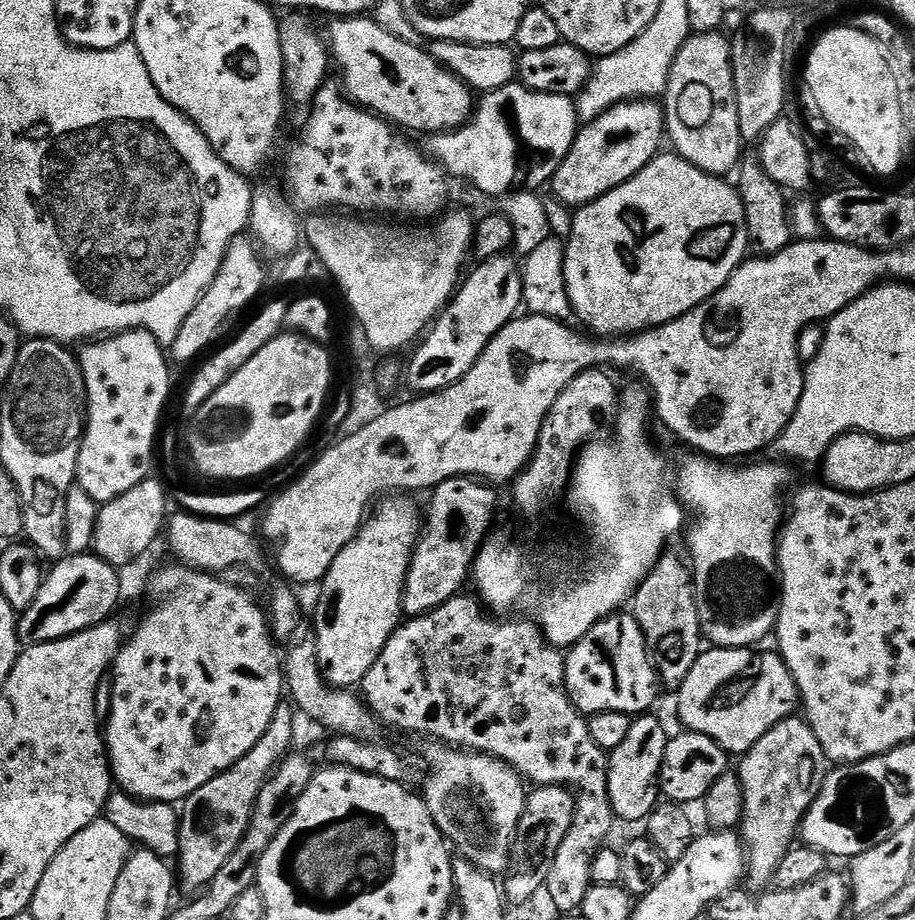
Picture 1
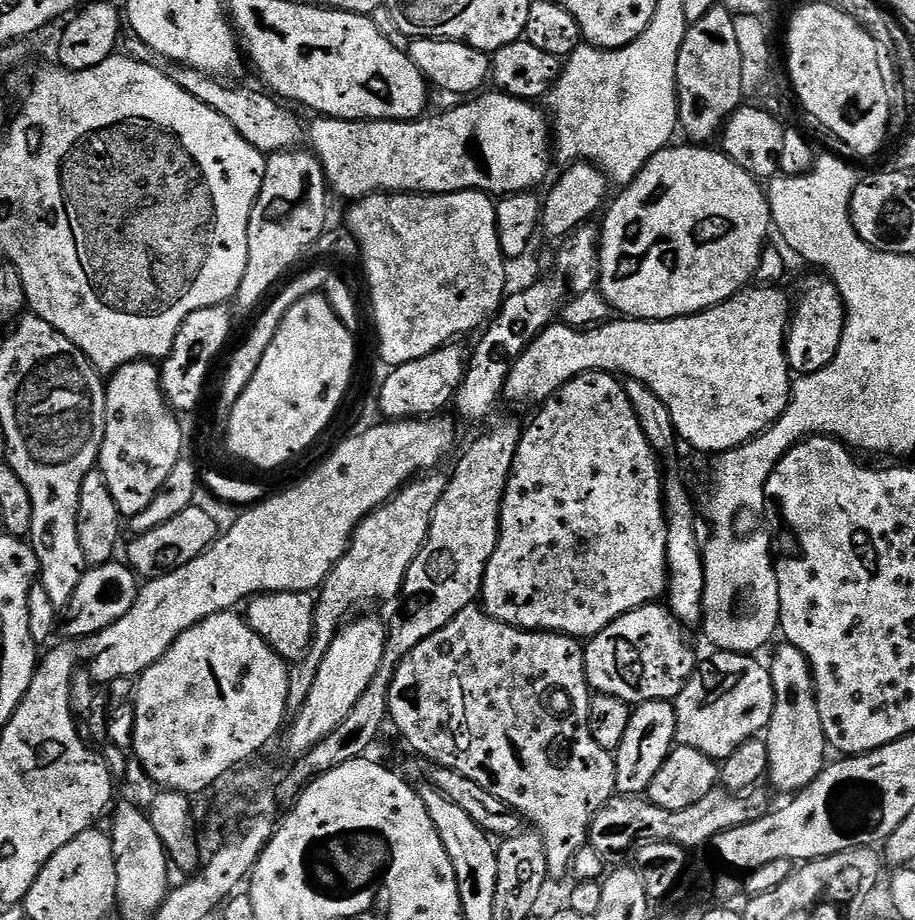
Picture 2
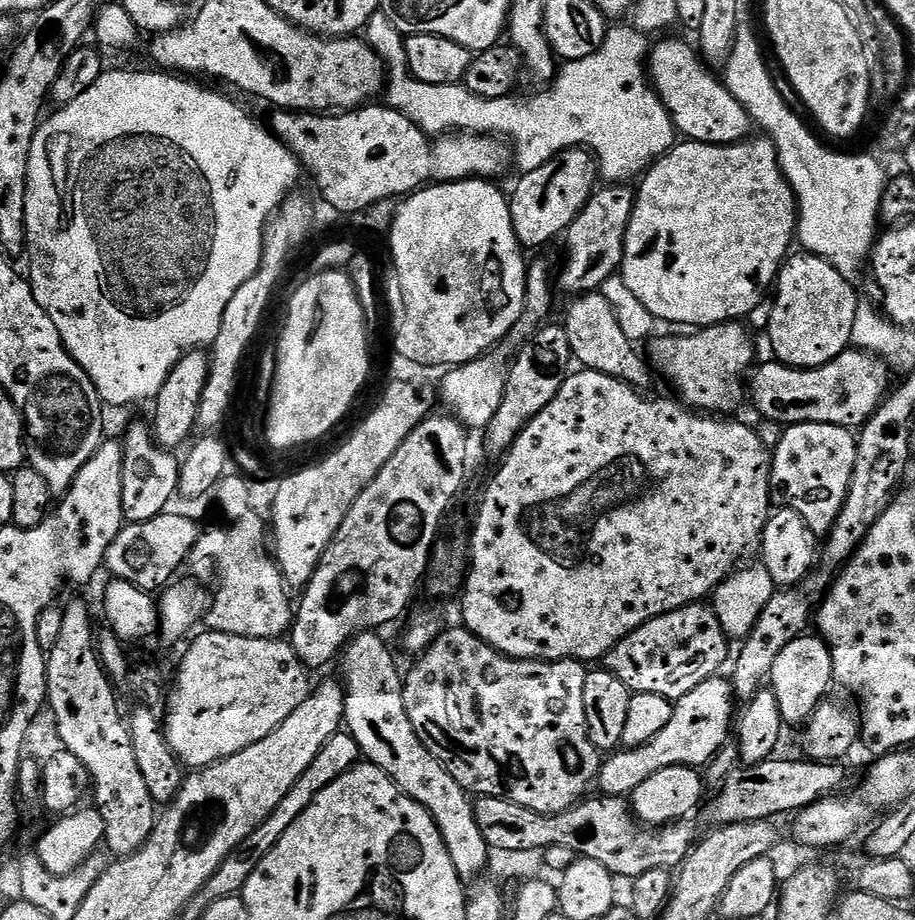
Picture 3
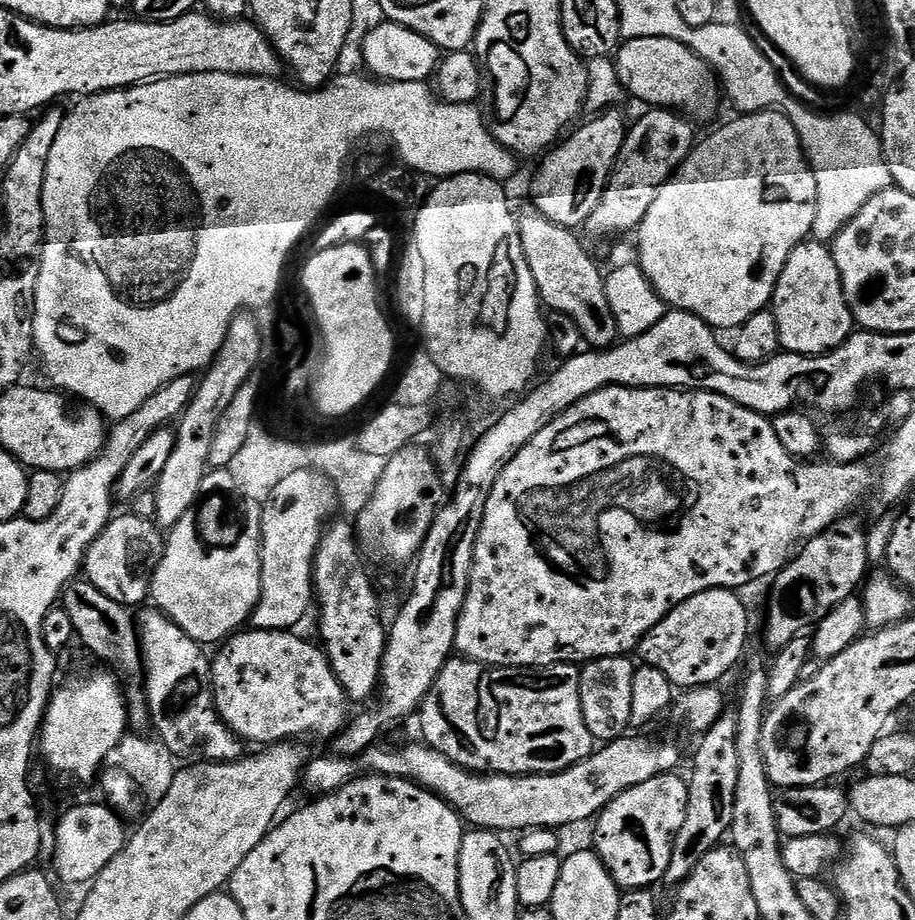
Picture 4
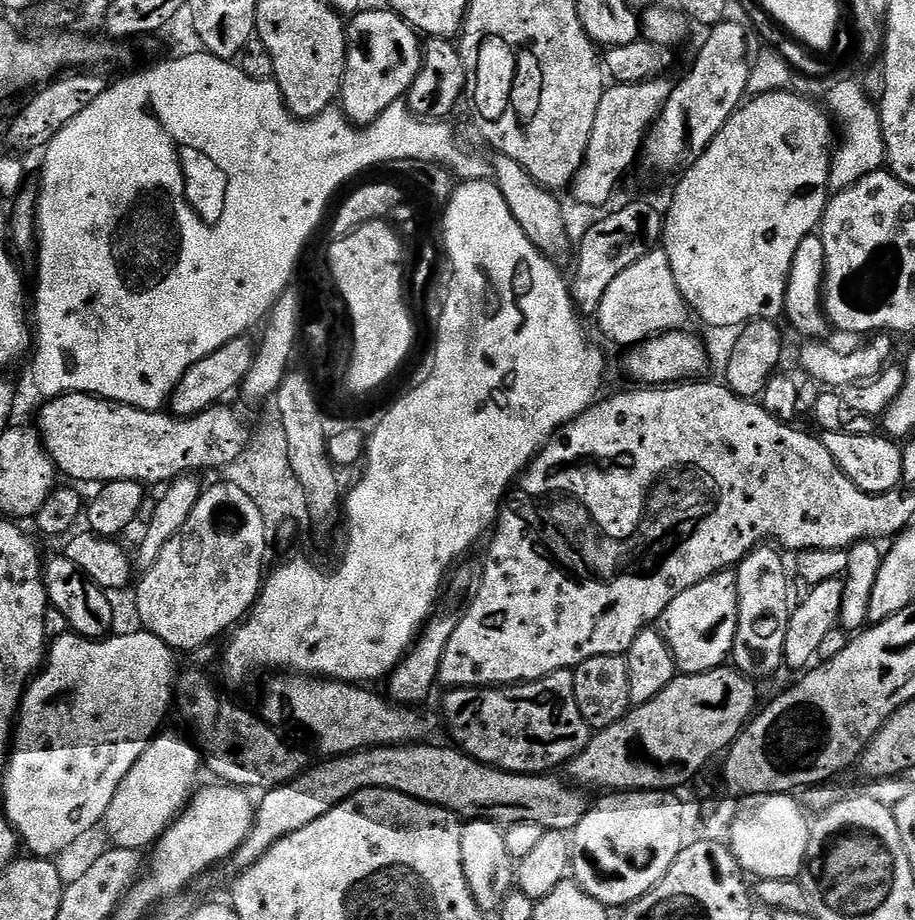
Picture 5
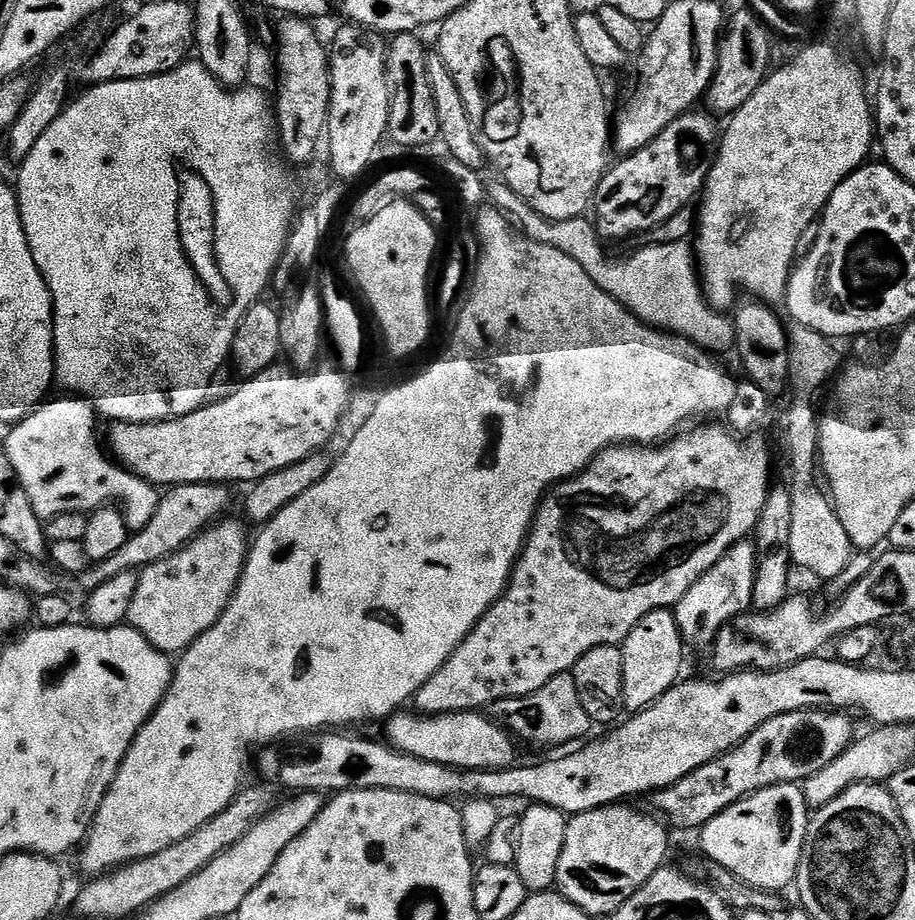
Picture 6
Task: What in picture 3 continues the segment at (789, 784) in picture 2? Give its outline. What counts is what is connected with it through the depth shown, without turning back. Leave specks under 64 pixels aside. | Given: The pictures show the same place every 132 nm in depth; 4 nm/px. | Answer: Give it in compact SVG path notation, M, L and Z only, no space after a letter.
M805 634L794 638L790 646L782 646L782 654L778 654L772 667L770 690L778 698L785 725L800 726L809 720L818 705L824 703L829 695L828 687L833 684L832 655L828 643L819 634Z

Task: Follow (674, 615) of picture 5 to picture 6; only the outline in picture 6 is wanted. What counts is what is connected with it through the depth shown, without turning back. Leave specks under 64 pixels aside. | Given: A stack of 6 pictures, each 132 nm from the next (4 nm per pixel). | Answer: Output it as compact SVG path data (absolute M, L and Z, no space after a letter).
M755 543L735 544L714 567L706 570L706 574L702 574L702 578L698 578L698 582L694 582L694 586L690 586L690 590L686 590L686 594L674 605L678 630L689 649L711 649L722 626L729 624L735 616L743 616L753 607L752 591L757 555Z

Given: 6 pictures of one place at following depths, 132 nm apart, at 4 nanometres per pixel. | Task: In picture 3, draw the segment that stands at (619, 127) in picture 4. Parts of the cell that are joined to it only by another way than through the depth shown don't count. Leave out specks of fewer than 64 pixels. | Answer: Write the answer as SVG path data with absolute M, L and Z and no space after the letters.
M571 148L560 152L546 166L538 166L538 170L525 172L519 177L516 189L510 192L510 207L512 210L512 229L518 238L521 249L540 248L552 239L563 237L568 227L574 222L576 215L584 209L586 202L598 187L598 169L596 161L587 148Z

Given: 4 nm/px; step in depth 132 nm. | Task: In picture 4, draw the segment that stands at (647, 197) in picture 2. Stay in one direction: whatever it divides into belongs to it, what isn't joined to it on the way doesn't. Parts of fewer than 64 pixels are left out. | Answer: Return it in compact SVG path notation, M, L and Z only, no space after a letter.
M775 110L740 114L735 118L737 120L722 125L717 132L710 133L705 140L703 137L697 143L690 155L684 159L683 164L664 183L658 198L654 198L650 210L646 210L646 218L638 229L640 269L644 271L657 294L663 298L665 305L677 312L689 312L702 318L702 322L709 324L713 330L721 330L720 328L739 330L754 314L765 311L773 303L776 283L783 272L783 267L786 266L791 252L812 236L812 227L816 217L815 202L818 194L818 182L812 173L812 165L808 163L808 158L804 154L804 147L798 136L798 130L794 128L794 122L790 122L790 118L786 118Z

